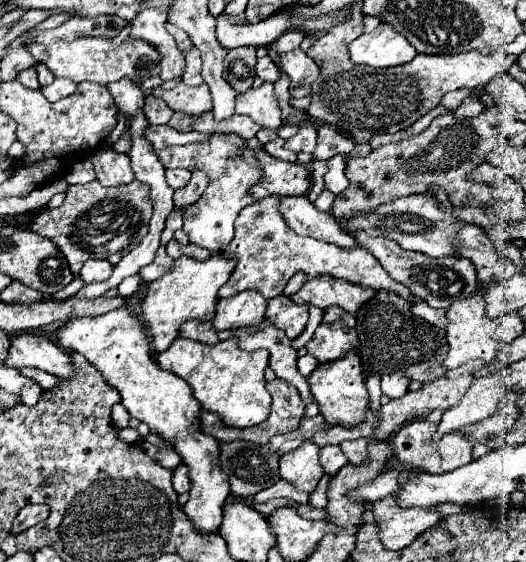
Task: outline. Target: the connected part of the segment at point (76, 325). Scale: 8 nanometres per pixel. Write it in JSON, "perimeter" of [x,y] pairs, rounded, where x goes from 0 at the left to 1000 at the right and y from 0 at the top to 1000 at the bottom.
{"perimeter":[[[243,548],[213,552],[183,566],[137,566],[106,587],[106,609],[122,623],[152,626],[167,644],[198,669],[205,687],[221,690],[232,722],[251,744],[262,744],[285,758],[285,769],[304,772],[357,829],[361,890],[350,911],[384,950],[414,947],[422,929],[422,900],[437,883],[430,843],[414,819],[414,783],[380,765],[380,715],[365,705],[361,687],[335,665],[308,658],[285,633],[281,598],[270,569]]]}

